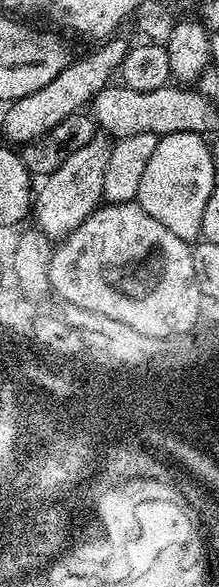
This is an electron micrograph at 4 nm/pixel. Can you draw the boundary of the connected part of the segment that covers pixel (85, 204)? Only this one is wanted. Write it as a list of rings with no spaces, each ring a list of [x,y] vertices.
[[[97,135],[86,147],[78,147],[50,176],[43,178],[41,187],[34,197],[35,224],[53,242],[59,243],[69,237],[104,201],[103,180],[106,179],[113,142],[107,136]]]

